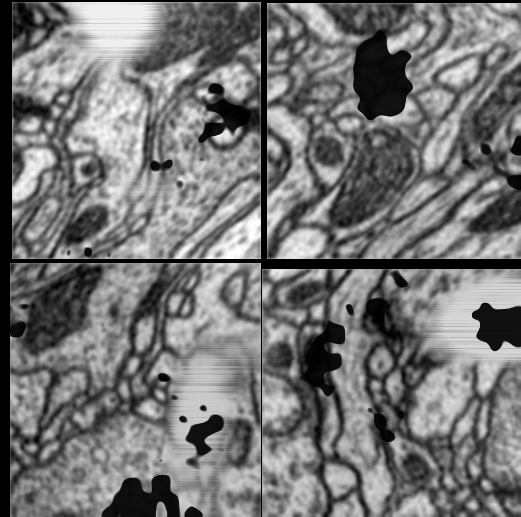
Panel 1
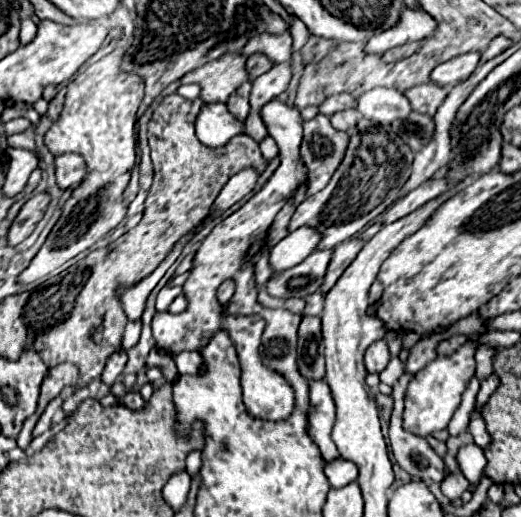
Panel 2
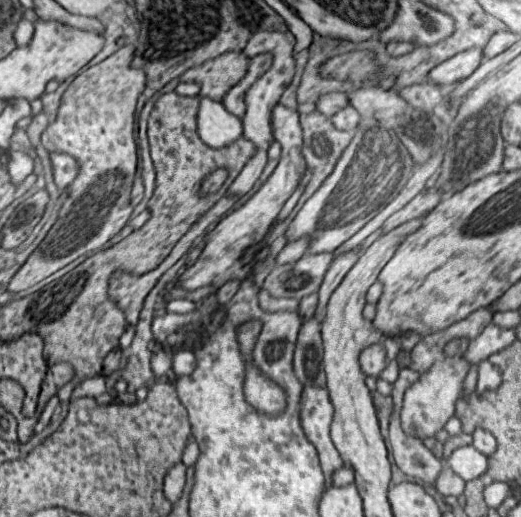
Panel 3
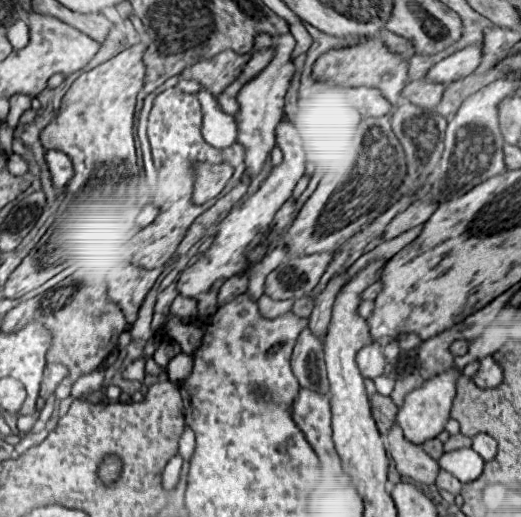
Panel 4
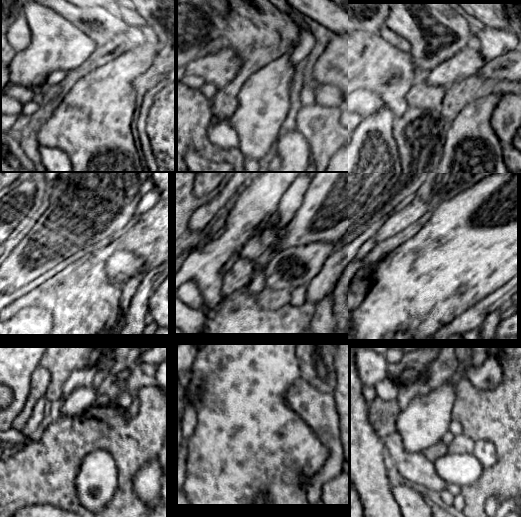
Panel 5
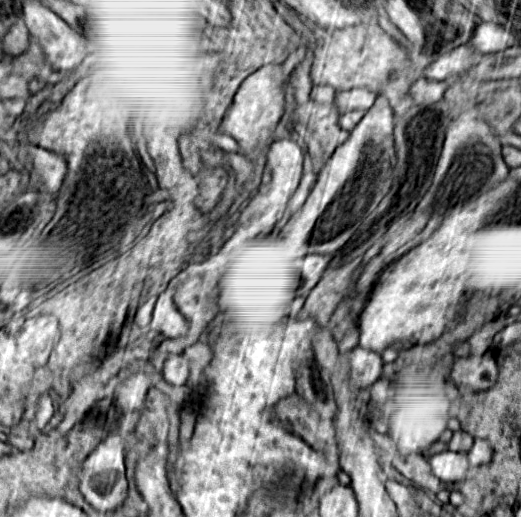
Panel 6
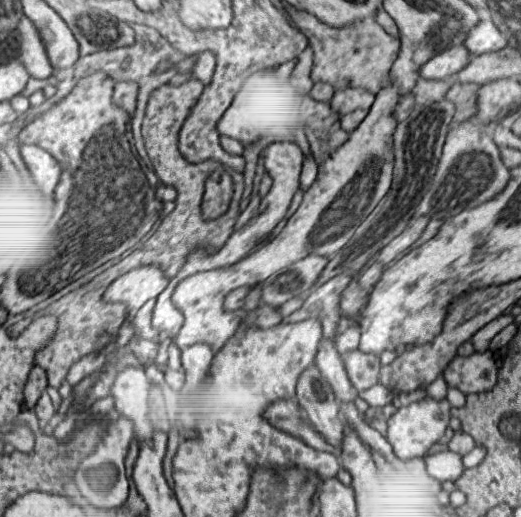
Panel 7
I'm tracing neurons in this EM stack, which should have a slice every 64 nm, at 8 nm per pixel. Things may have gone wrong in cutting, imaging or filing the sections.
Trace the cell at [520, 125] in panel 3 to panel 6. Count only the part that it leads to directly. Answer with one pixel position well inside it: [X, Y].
[504, 107]

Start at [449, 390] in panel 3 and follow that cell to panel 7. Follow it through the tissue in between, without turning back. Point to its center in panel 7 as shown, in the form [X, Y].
[413, 430]

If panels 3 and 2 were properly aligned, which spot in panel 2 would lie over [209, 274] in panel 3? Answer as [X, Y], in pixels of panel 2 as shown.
[209, 274]

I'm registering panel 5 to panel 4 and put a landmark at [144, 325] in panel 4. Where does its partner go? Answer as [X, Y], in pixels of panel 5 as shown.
[138, 314]

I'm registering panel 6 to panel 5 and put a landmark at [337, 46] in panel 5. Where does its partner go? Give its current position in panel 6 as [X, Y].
[333, 48]

